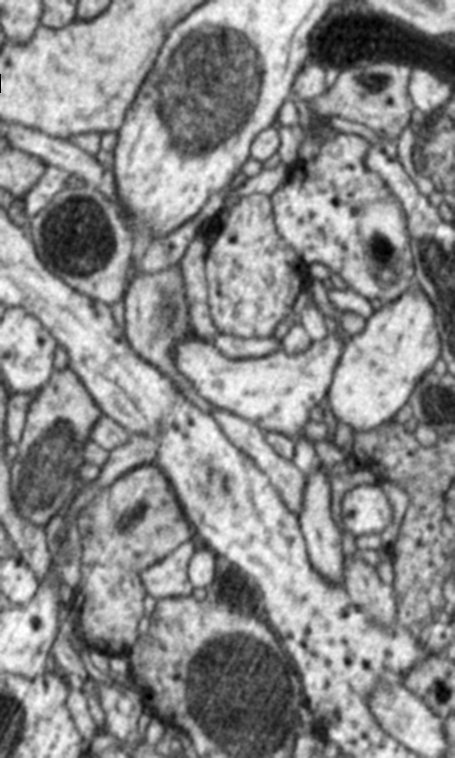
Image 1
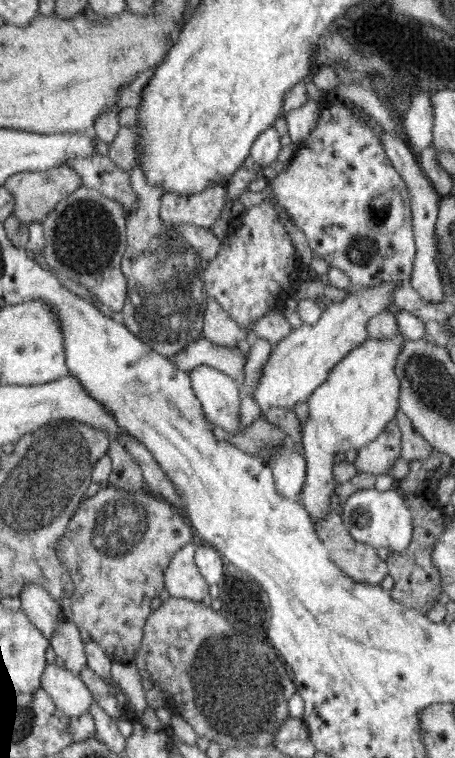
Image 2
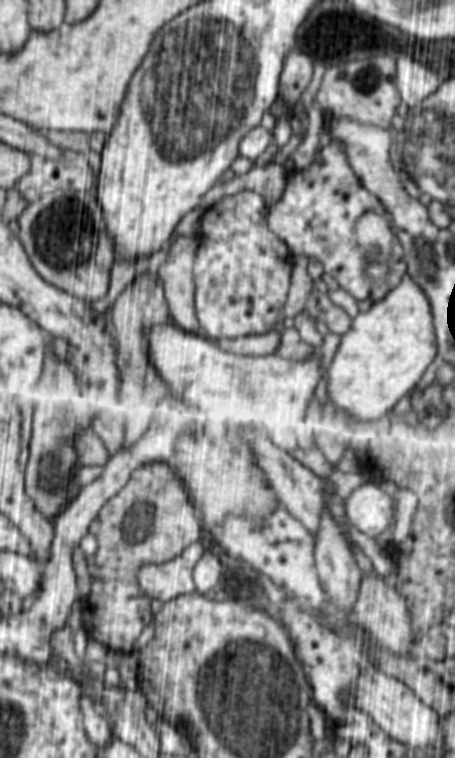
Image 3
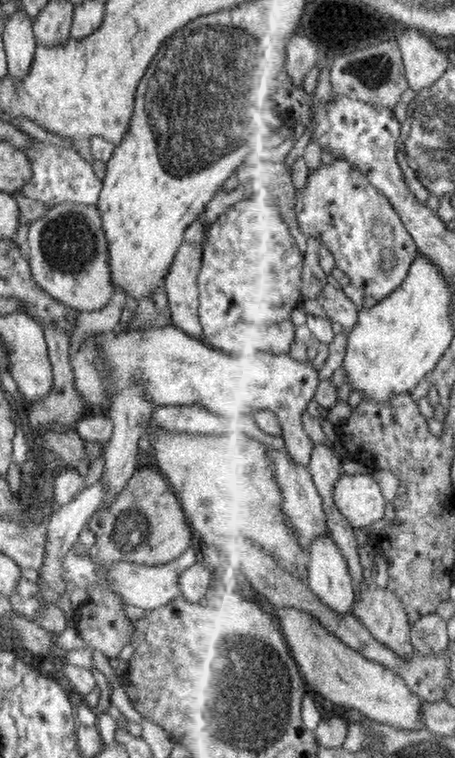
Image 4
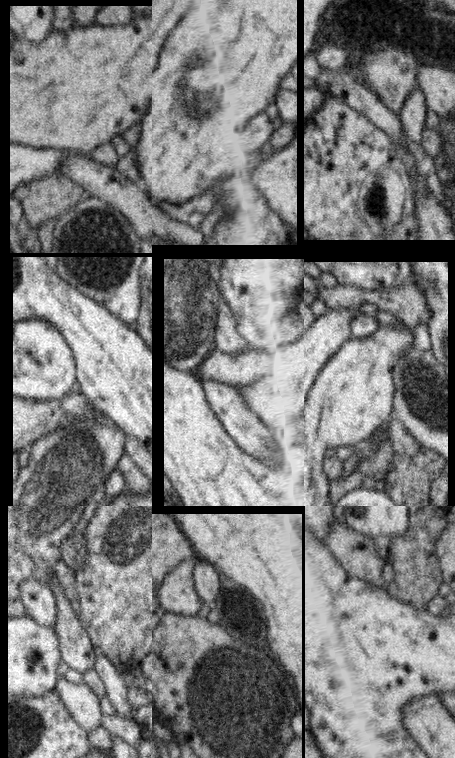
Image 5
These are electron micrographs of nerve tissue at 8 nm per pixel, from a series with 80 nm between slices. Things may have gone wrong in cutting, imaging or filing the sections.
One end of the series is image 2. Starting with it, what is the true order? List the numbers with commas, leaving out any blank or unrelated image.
2, 5, 1, 3, 4

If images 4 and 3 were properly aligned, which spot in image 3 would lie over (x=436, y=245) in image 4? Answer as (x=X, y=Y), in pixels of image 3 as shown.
(x=426, y=252)

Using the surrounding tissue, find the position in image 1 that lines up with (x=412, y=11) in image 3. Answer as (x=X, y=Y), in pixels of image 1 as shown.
(x=421, y=12)

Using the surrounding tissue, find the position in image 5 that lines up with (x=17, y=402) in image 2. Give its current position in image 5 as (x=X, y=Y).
(x=32, y=413)

